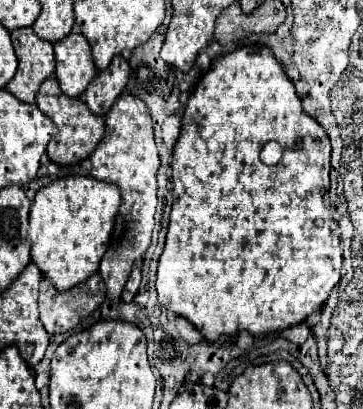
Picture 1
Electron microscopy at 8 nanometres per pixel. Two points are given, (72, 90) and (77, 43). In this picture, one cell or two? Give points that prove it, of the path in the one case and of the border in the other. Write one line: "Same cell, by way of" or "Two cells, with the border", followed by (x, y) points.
Same cell, by way of (76, 81), (83, 65)

